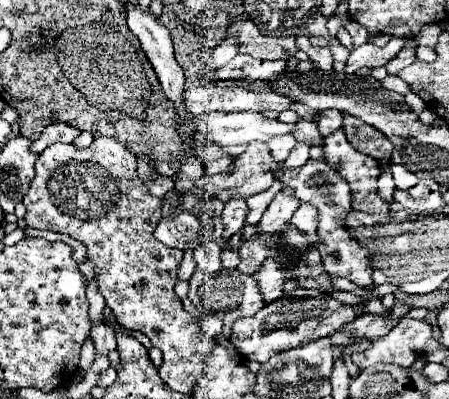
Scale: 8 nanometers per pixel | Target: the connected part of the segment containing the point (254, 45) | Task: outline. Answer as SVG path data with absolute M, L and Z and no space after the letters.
M237 20L227 26L227 38L239 40L239 54L251 54L259 60L289 60L297 54L295 38L273 38L261 34L251 20Z

